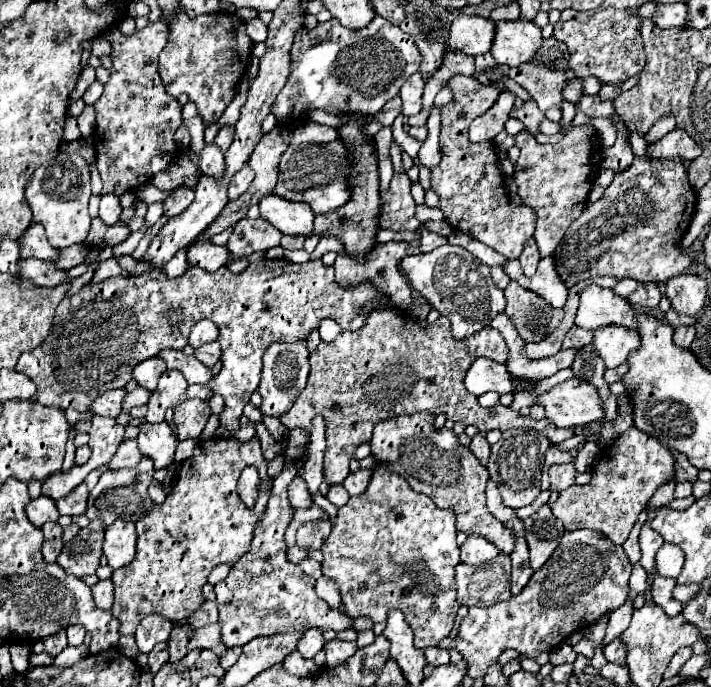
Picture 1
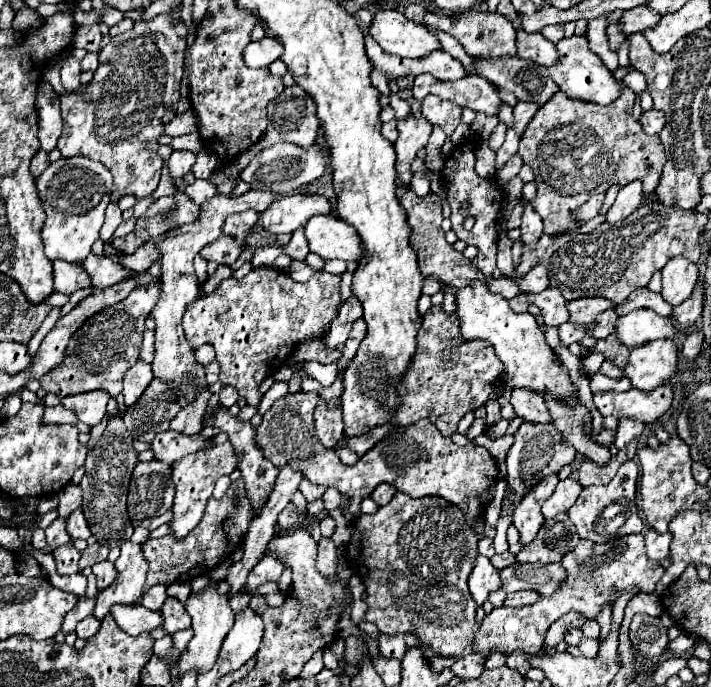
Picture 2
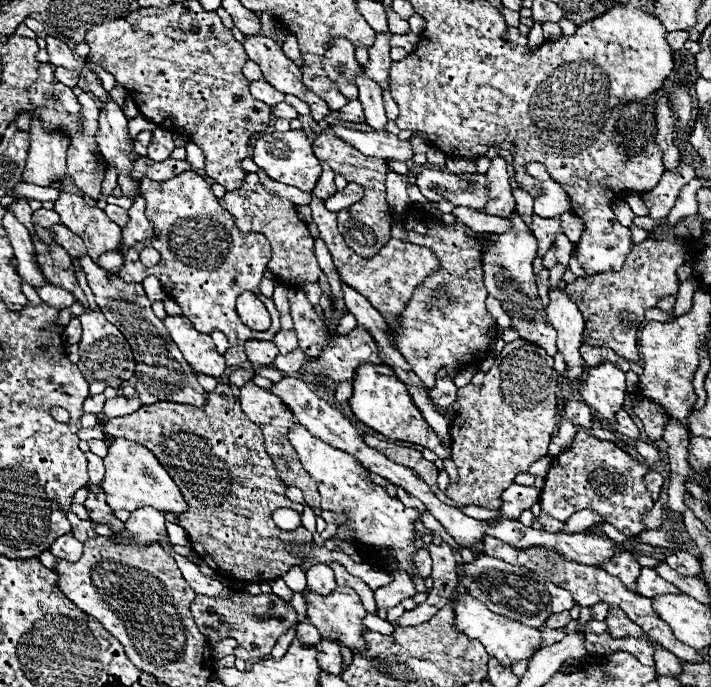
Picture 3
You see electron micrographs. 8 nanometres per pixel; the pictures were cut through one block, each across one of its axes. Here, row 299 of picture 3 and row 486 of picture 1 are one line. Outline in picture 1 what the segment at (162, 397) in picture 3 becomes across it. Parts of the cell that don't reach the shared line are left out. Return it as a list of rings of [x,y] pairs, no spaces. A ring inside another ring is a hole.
[[[142,456],[142,460],[134,468],[116,470],[116,472],[106,470],[100,476],[96,488],[88,496],[88,506],[86,506],[88,520],[94,520],[100,516],[104,526],[110,526],[118,518],[128,518],[128,520],[136,522],[136,518],[140,518],[140,514],[144,514],[152,508],[152,500],[148,496],[148,486],[152,482],[152,476],[154,476],[154,462],[148,456]]]

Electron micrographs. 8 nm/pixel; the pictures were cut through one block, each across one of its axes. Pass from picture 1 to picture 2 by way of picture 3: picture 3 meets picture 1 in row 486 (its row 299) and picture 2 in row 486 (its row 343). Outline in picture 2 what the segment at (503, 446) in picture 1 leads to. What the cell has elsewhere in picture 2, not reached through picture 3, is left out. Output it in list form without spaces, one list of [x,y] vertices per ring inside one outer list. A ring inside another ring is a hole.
[[[558,474],[542,478],[536,486],[532,486],[522,496],[520,504],[514,508],[514,526],[520,532],[522,544],[530,544],[536,538],[536,534],[538,534],[542,522],[544,522],[540,508],[552,496],[556,484],[558,484]]]

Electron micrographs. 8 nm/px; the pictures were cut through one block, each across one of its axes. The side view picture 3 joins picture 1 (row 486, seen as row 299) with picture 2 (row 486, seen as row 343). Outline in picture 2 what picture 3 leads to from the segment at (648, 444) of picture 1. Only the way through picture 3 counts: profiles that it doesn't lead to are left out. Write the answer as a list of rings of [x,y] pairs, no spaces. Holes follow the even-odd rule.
[[[626,460],[614,480],[606,486],[588,486],[582,490],[576,504],[568,510],[570,520],[574,522],[578,536],[588,538],[592,542],[608,542],[612,538],[620,538],[626,534],[638,534],[644,530],[644,522],[636,512],[636,480],[638,480],[638,464],[634,460]]]

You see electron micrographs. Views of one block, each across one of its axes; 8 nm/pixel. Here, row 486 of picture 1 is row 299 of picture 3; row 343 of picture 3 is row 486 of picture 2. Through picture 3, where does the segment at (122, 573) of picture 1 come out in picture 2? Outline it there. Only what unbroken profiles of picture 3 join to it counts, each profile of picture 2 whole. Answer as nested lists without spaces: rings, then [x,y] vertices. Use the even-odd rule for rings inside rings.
[[[240,478],[230,484],[230,488],[226,490],[226,494],[220,500],[216,500],[216,498],[208,500],[200,524],[186,538],[176,538],[174,534],[166,534],[162,538],[148,538],[142,544],[144,556],[150,562],[144,594],[156,584],[170,586],[176,582],[188,582],[196,576],[206,576],[208,570],[212,570],[212,568],[220,566],[224,560],[228,560],[228,556],[236,548],[242,546],[252,512],[254,512],[254,508],[246,494],[244,480]]]

